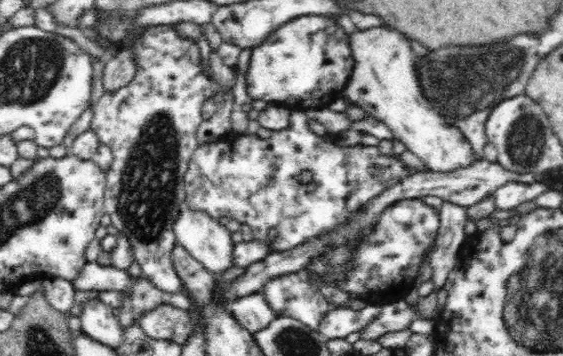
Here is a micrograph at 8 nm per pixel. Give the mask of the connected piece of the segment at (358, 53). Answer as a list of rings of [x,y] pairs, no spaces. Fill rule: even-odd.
[[[372,27],[349,34],[349,41],[354,59],[354,69],[341,96],[345,97],[349,104],[363,109],[366,114],[386,124],[393,132],[394,139],[403,142],[407,150],[419,157],[428,170],[455,172],[461,168],[469,167],[476,158],[472,146],[465,135],[461,134],[460,129],[435,112],[425,98],[418,69],[415,67],[415,55],[409,47],[407,37],[403,37],[397,31],[385,29],[385,27]]]

